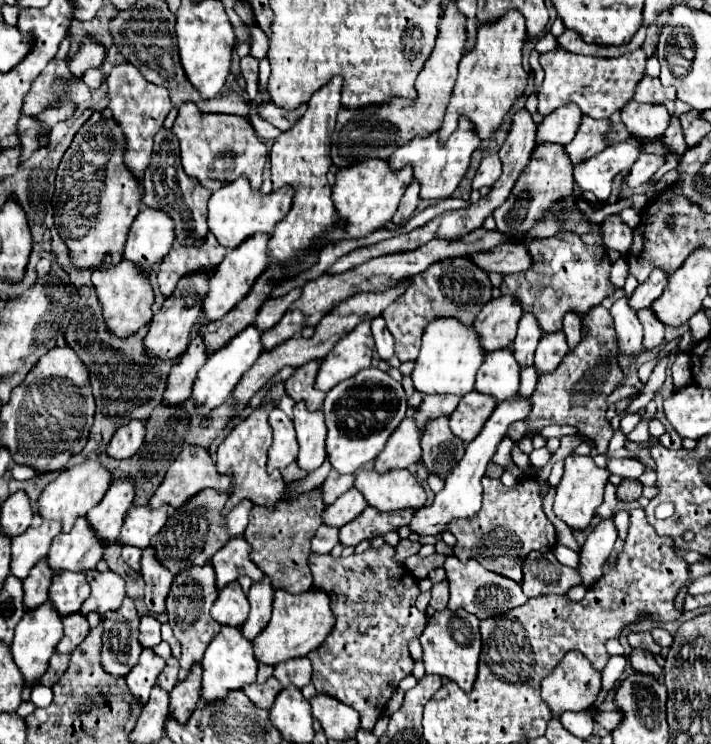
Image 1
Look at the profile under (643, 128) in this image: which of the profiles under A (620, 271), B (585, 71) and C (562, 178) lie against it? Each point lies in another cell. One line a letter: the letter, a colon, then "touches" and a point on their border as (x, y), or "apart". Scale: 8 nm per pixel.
A: apart
B: touches (625, 104)
C: apart

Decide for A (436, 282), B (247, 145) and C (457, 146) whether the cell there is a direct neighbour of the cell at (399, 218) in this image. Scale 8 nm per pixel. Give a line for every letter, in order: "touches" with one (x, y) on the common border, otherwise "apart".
A: apart
B: apart
C: touches (419, 187)

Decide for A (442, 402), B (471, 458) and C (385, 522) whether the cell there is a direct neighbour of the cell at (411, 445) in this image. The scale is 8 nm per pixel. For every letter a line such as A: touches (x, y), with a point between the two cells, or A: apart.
A: touches (416, 425)
B: apart
C: apart

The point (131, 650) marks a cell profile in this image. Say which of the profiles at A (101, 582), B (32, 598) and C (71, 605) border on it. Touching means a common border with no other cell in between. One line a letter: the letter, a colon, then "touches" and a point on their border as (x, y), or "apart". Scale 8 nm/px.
A: touches (117, 608)
B: apart
C: apart

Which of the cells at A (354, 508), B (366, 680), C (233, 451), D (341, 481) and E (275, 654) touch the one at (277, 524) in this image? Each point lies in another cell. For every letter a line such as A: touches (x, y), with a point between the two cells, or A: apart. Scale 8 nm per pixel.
A: touches (322, 513)
B: touches (310, 569)
C: touches (268, 508)
D: touches (320, 497)
E: touches (291, 592)

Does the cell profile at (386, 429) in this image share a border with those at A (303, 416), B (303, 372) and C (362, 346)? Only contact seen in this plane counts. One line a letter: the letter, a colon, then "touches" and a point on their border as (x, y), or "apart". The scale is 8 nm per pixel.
A: touches (326, 434)
B: touches (323, 401)
C: touches (347, 378)

